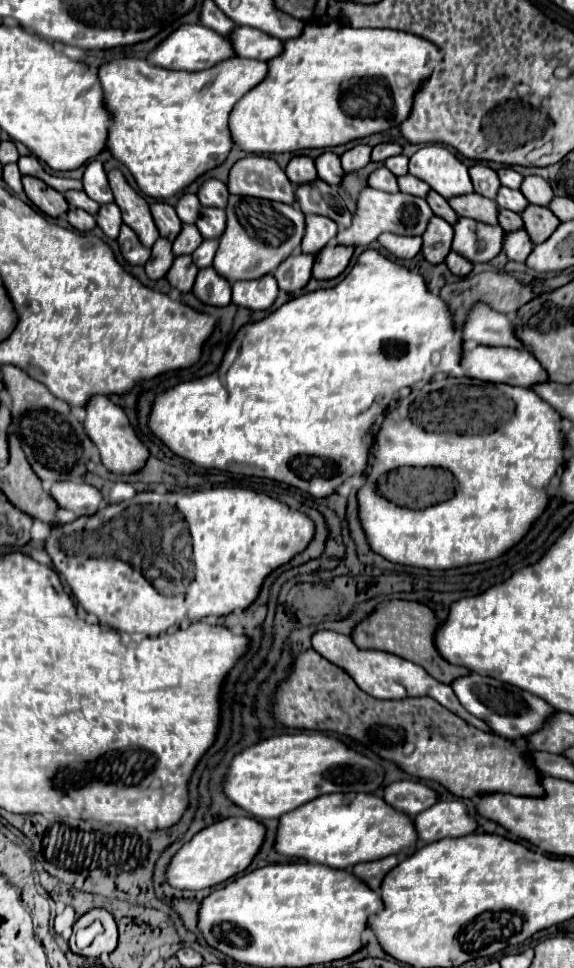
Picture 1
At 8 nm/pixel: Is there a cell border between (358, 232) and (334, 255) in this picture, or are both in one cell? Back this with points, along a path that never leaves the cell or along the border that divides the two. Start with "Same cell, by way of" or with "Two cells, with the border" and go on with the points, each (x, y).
Two cells, with the border (334, 242), (346, 246), (350, 245), (355, 247)

